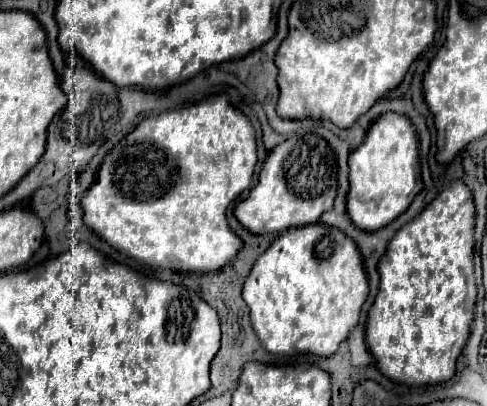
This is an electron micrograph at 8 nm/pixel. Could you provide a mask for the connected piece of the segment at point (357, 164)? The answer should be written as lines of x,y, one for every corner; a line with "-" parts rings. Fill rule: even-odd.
383,113
365,141
349,157
347,215
361,231
377,231
397,219
421,191
419,141
413,123
401,113

